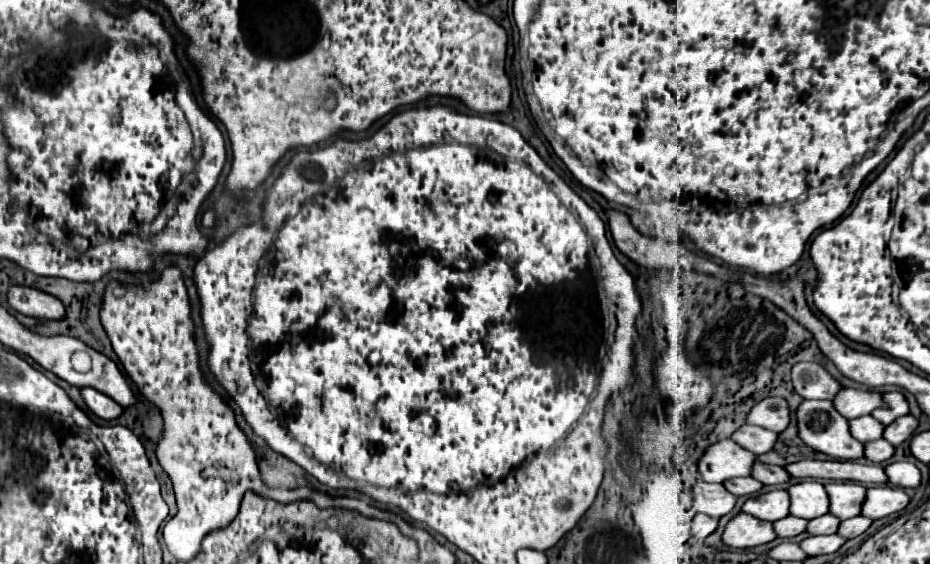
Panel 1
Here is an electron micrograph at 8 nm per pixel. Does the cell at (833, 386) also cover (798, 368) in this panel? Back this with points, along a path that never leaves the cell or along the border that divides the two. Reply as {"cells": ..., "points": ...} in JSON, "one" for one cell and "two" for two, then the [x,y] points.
{"cells":"one","points":[[817,372]]}

